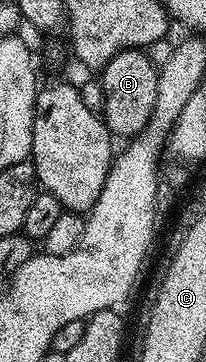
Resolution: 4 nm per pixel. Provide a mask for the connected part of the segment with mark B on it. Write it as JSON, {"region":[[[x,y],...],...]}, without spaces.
{"region":[[[135,49],[116,53],[116,57],[112,57],[112,61],[108,61],[108,65],[101,68],[100,75],[102,75],[100,114],[111,136],[133,137],[141,135],[142,130],[149,125],[156,105],[158,68],[152,65],[145,50]]]}

